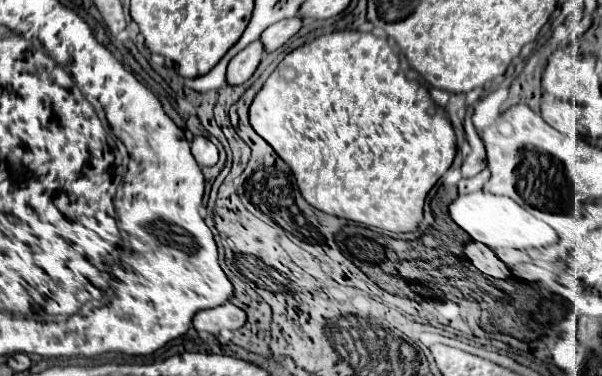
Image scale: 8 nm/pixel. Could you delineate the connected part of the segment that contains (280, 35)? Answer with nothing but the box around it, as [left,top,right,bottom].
[261,16,303,52]

